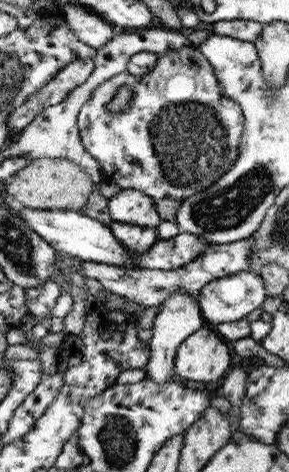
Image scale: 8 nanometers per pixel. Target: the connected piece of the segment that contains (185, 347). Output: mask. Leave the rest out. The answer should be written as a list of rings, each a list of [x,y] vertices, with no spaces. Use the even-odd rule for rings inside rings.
[[[202,327],[179,346],[175,374],[194,382],[214,382],[229,372],[230,364],[228,344]]]

